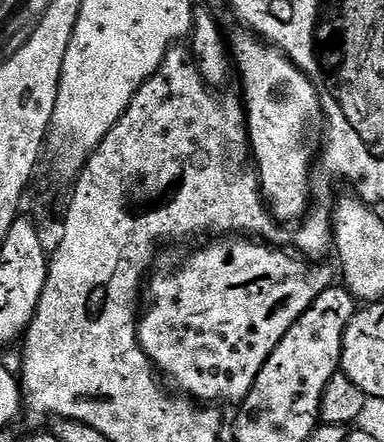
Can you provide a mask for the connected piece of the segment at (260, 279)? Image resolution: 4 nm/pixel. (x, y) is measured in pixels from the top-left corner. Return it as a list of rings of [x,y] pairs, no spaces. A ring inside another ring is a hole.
[[[222,236],[217,240],[207,242],[210,242],[207,246],[202,246],[199,250],[192,251],[191,254],[183,260],[182,267],[180,267],[179,270],[156,271],[157,269],[155,269],[153,273],[149,275],[148,285],[144,290],[144,309],[141,311],[138,320],[138,342],[144,348],[147,356],[150,357],[151,363],[153,363],[167,379],[170,377],[171,380],[179,386],[177,389],[181,391],[183,395],[189,396],[191,399],[197,400],[202,404],[222,404],[218,402],[227,402],[231,408],[237,408],[241,406],[242,401],[248,396],[248,392],[252,388],[252,384],[256,380],[260,368],[264,368],[264,364],[268,360],[268,356],[272,356],[276,344],[280,344],[280,340],[284,340],[288,328],[292,328],[292,324],[296,324],[296,320],[301,314],[318,299],[320,292],[324,292],[328,287],[335,285],[336,270],[335,267],[333,270],[330,266],[311,264],[301,257],[298,257],[299,259],[293,258],[292,255],[285,254],[282,250],[273,250],[270,244],[267,244],[265,241],[251,240],[246,236]]]

